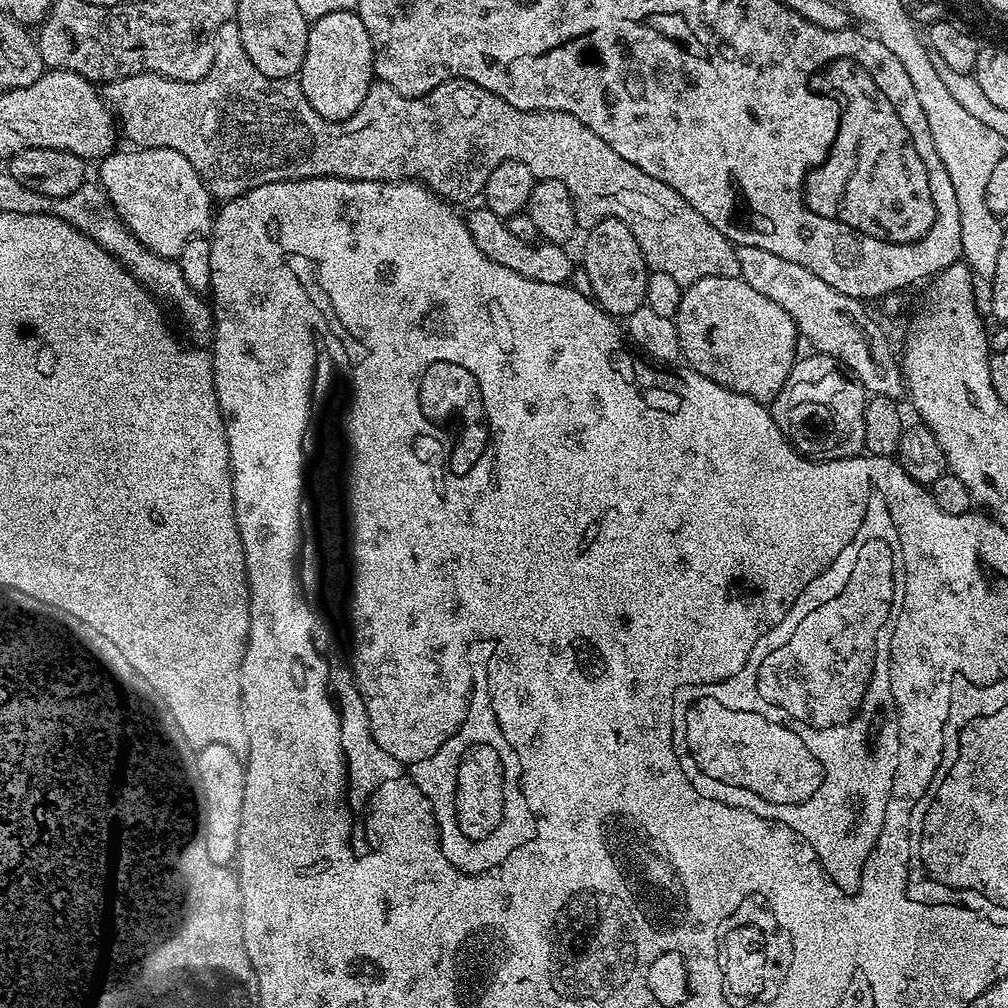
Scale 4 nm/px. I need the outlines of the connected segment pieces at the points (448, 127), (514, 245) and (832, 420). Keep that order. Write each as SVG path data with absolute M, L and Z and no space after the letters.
M231 19L222 26L218 26L216 45L214 46L214 62L210 66L208 73L202 78L198 78L194 82L182 82L181 80L172 80L168 76L160 76L157 72L143 72L142 74L127 76L121 80L107 81L103 85L102 95L104 103L112 109L115 119L122 129L123 139L125 136L132 143L129 145L136 148L178 150L178 154L182 154L187 158L190 166L194 166L194 170L200 172L200 177L204 179L208 192L220 202L233 200L250 190L254 190L254 186L266 186L270 182L309 180L319 176L333 176L343 180L415 180L436 193L440 199L447 200L453 205L461 206L460 204L474 199L475 196L477 199L483 193L490 174L493 173L494 168L499 163L506 162L507 159L518 159L530 168L535 177L542 180L557 180L562 182L562 186L566 186L566 190L570 190L570 198L574 202L574 210L576 211L576 222L581 229L593 228L595 224L602 222L608 216L618 218L622 222L629 224L632 227L634 238L642 250L644 260L651 271L670 274L670 278L674 278L674 282L678 282L681 286L693 284L702 278L714 278L715 276L734 278L740 275L736 248L731 240L728 240L716 227L704 219L702 214L698 214L672 187L667 186L664 182L658 182L658 178L650 178L650 174L638 170L638 166L626 162L626 158L618 158L618 154L614 154L614 150L610 150L610 146L606 146L606 142L602 142L602 138L598 138L598 134L594 134L594 130L590 130L585 124L578 122L578 118L574 118L565 112L518 110L514 106L510 106L502 98L490 94L490 90L486 90L469 80L447 80L445 84L439 84L437 88L430 90L424 96L403 96L398 94L398 90L394 90L389 84L373 82L366 94L366 98L362 102L362 106L358 106L358 110L354 114L350 114L350 118L327 120L317 116L314 106L310 106L310 102L306 102L306 94L302 94L299 79L266 78L266 74L262 74L262 70L258 70L258 66L254 66L254 62L250 62L250 54L246 54L246 46L242 46L242 34L238 30L235 19Z
M477 206L472 213L467 213L466 219L478 250L482 250L490 262L498 262L498 266L506 266L514 270L514 274L522 274L522 278L530 278L534 282L568 284L571 281L574 261L568 257L567 247L547 242L522 242L522 238L514 238L514 234L510 234L501 216L483 206Z
M811 355L797 359L782 390L772 399L774 422L797 452L813 460L845 460L861 455L866 438L864 388L838 358Z

